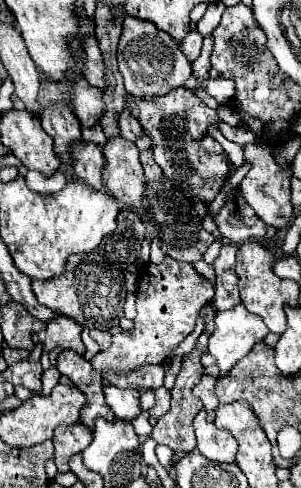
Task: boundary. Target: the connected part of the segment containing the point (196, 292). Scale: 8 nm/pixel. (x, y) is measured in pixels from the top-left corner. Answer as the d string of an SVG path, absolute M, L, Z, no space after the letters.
M166 257L160 265L148 263L142 269L140 281L138 281L138 291L136 291L136 313L138 315L134 319L134 329L122 331L120 335L112 337L110 349L94 355L94 359L90 361L92 367L100 375L104 375L108 371L114 375L128 375L128 373L132 373L144 365L164 365L172 357L172 351L194 331L194 321L196 321L202 305L206 305L212 297L214 297L212 283L204 281L190 263L180 263L180 261L174 261L170 257Z

